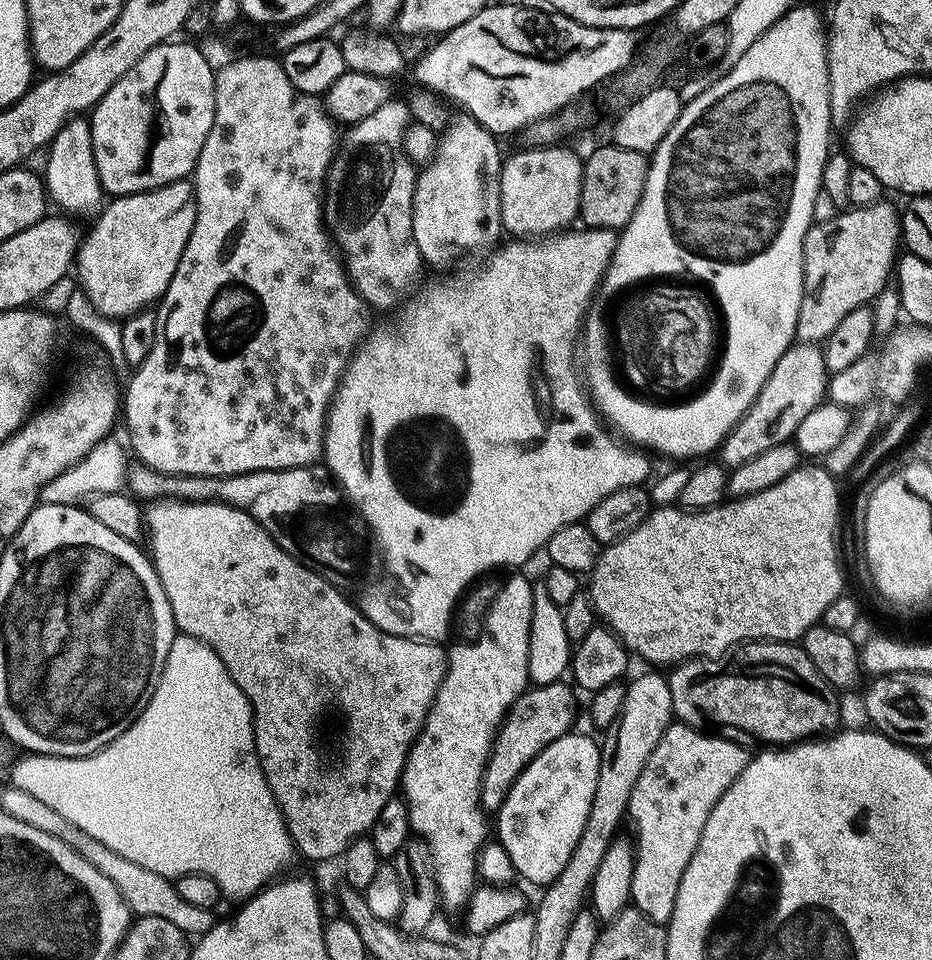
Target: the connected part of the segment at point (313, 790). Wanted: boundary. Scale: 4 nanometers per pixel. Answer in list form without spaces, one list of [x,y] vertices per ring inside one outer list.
[[[165,498],[149,503],[146,508],[146,541],[147,540],[148,544],[146,543],[146,548],[150,553],[152,566],[155,568],[158,578],[166,590],[166,598],[170,602],[170,610],[174,614],[177,633],[185,636],[193,636],[195,640],[201,640],[206,646],[210,646],[210,650],[214,650],[214,654],[218,654],[218,658],[222,658],[222,666],[226,666],[230,678],[234,678],[234,682],[242,690],[242,694],[246,694],[246,698],[252,703],[252,729],[254,730],[256,753],[260,759],[260,765],[264,771],[266,782],[270,786],[270,790],[276,799],[276,805],[280,807],[280,812],[284,815],[284,821],[288,827],[288,833],[292,839],[295,851],[299,853],[299,855],[301,852],[308,860],[332,860],[335,856],[336,859],[343,857],[352,842],[363,837],[365,833],[371,829],[372,823],[378,818],[378,814],[382,814],[382,806],[386,806],[386,802],[390,797],[397,795],[398,789],[400,788],[400,775],[404,772],[404,763],[408,757],[408,752],[412,749],[412,743],[418,738],[418,734],[426,722],[428,711],[434,702],[438,686],[442,682],[445,670],[448,668],[448,657],[445,649],[441,647],[439,643],[430,640],[418,640],[410,636],[395,636],[394,634],[386,634],[382,630],[378,630],[378,626],[371,624],[353,601],[351,604],[351,602],[344,597],[345,593],[341,591],[341,589],[323,580],[315,567],[307,568],[307,563],[305,563],[304,560],[295,560],[281,544],[274,542],[272,535],[269,534],[250,513],[238,510],[229,504],[222,504],[219,500],[178,500],[175,498]]]

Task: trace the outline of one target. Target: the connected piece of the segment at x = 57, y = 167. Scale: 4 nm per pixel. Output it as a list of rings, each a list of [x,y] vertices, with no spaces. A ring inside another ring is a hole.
[[[69,118],[58,130],[47,152],[48,165],[42,168],[42,175],[51,203],[55,207],[57,204],[58,207],[65,208],[60,209],[65,213],[92,211],[95,213],[101,207],[102,189],[92,149],[91,123],[84,118]]]

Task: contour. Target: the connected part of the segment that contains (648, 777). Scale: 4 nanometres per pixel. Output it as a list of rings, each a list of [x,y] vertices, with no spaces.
[[[673,722],[662,734],[658,746],[654,746],[654,754],[646,762],[638,782],[634,782],[634,790],[630,794],[630,802],[626,813],[636,827],[634,835],[634,878],[632,879],[631,903],[646,918],[656,924],[667,925],[674,910],[674,898],[678,898],[678,882],[682,882],[682,874],[686,874],[686,866],[690,866],[690,858],[694,858],[694,850],[698,850],[698,842],[702,838],[702,830],[706,826],[706,818],[710,818],[710,810],[718,806],[718,798],[734,786],[734,782],[746,770],[750,759],[743,743],[725,738],[720,734],[707,736],[700,728],[691,728],[688,724]]]

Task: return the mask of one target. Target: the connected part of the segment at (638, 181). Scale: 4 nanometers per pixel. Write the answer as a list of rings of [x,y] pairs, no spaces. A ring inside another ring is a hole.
[[[609,142],[593,150],[584,160],[584,177],[580,195],[579,219],[589,229],[611,228],[623,230],[639,206],[646,186],[648,160],[645,153],[626,150],[622,145]]]

